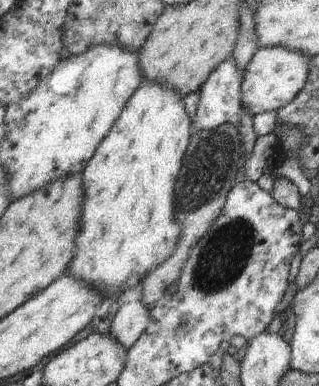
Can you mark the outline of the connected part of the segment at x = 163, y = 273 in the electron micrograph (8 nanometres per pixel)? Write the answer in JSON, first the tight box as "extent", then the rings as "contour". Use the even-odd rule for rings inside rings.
{"extent":[141,123,244,310],"contour":[[[225,123],[213,130],[197,130],[192,133],[183,166],[175,185],[175,220],[180,228],[180,237],[174,253],[163,263],[153,269],[142,280],[141,291],[143,304],[151,310],[154,304],[167,292],[167,289],[181,276],[181,271],[193,250],[203,238],[225,204],[228,192],[236,184],[235,176],[244,166],[242,137],[238,127]]]}

